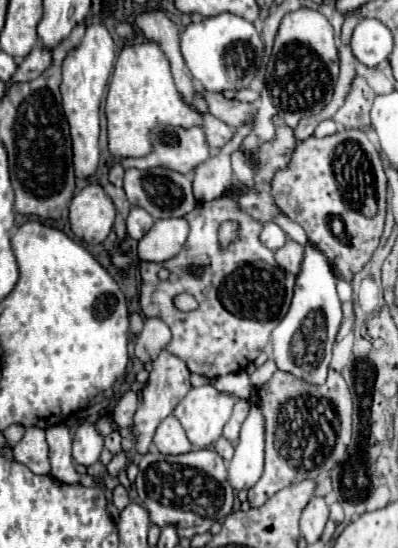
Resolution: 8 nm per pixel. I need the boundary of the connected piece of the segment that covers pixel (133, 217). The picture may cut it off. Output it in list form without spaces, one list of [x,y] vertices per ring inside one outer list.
[[[131,206],[131,212],[127,216],[127,234],[133,238],[133,240],[139,240],[143,238],[143,234],[147,234],[147,230],[153,226],[153,216],[141,208],[141,206]]]

